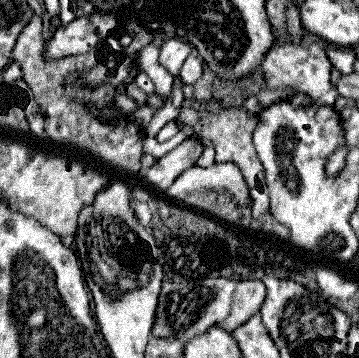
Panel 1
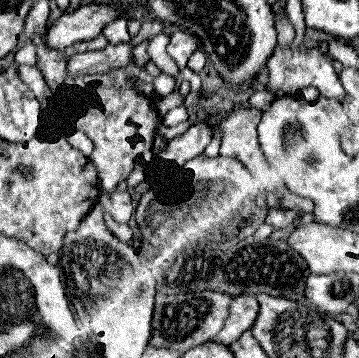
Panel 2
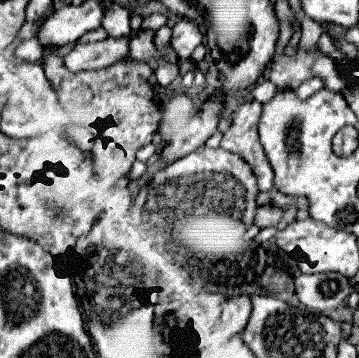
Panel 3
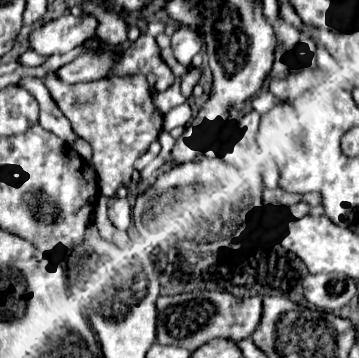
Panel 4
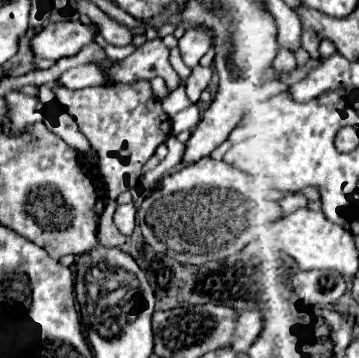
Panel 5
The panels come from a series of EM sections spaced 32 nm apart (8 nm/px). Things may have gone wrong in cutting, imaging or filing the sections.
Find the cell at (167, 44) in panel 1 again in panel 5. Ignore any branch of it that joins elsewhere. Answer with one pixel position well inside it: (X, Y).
(196, 43)

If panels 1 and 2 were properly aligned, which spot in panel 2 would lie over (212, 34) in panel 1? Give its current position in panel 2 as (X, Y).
(217, 29)

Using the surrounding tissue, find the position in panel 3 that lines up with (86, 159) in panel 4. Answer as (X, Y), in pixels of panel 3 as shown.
(87, 152)

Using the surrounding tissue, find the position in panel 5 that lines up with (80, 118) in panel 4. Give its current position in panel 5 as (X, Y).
(87, 122)

